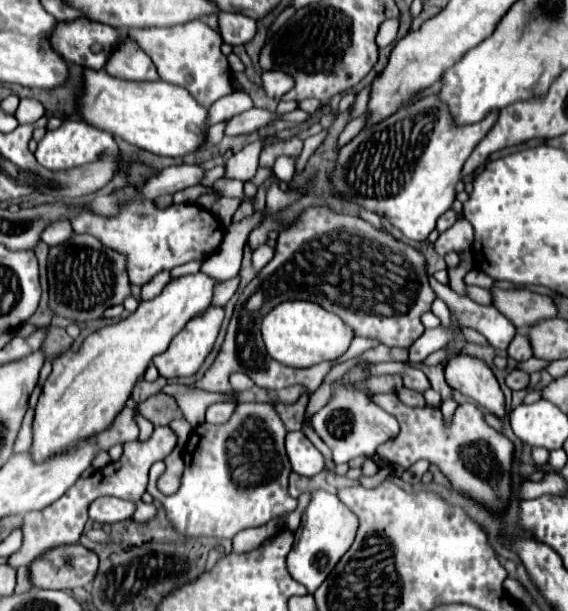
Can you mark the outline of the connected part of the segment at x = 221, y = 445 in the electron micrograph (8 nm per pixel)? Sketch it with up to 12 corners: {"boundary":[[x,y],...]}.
{"boundary":[[270,403],[202,423],[180,489],[148,493],[186,537],[290,515],[286,429]]}

